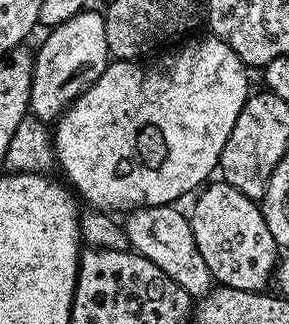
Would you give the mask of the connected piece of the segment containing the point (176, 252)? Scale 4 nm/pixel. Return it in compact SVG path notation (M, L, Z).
M142 205L128 210L124 217L123 228L132 252L155 263L155 267L179 283L190 298L200 299L209 294L215 282L211 271L207 271L207 263L203 263L203 255L199 255L199 247L195 247L195 235L186 214L181 214L173 205Z

